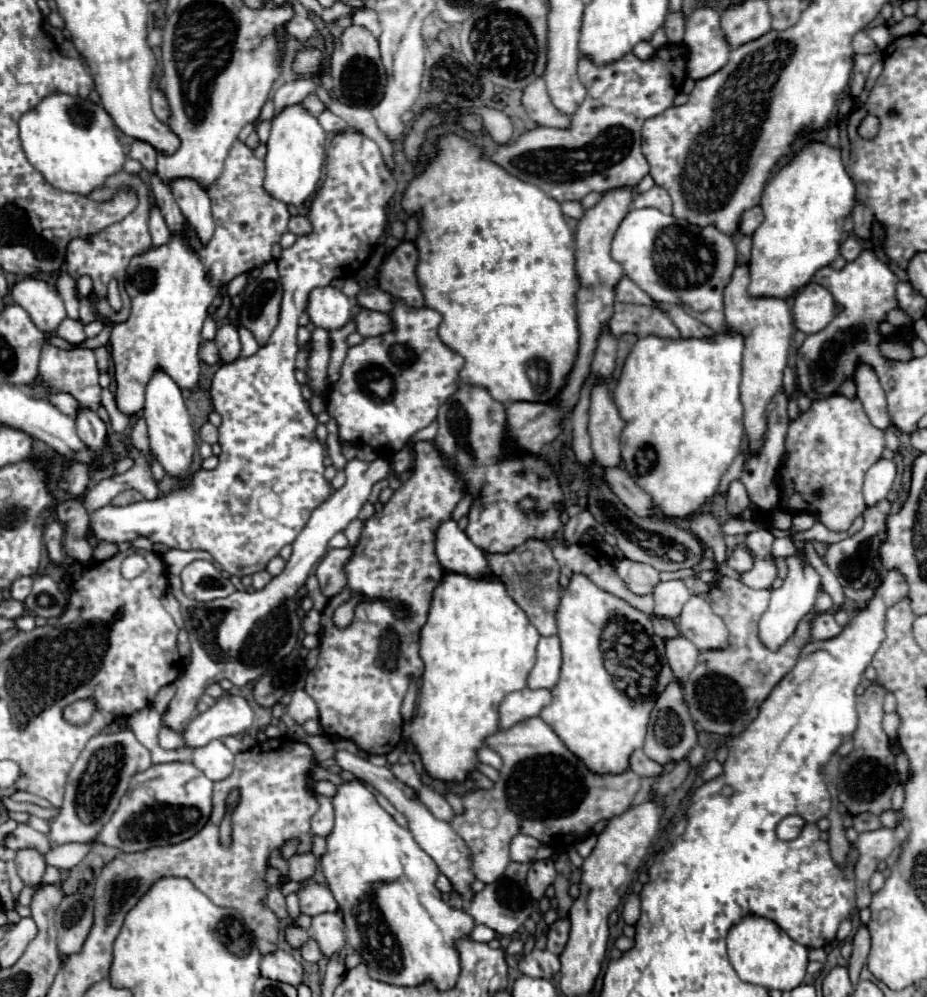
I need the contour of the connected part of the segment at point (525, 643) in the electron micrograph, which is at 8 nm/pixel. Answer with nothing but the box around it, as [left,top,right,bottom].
[404,571,540,781]

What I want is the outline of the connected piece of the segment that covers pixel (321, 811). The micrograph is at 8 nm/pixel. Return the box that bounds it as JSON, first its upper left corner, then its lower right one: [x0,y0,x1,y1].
[312,795,334,837]

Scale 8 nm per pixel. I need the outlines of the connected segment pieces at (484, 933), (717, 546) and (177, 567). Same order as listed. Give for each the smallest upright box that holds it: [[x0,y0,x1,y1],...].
[[470,925,496,943],[688,513,726,563],[162,549,220,575]]

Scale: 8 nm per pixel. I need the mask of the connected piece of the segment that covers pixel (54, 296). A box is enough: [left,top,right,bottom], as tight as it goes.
[12,279,66,331]

